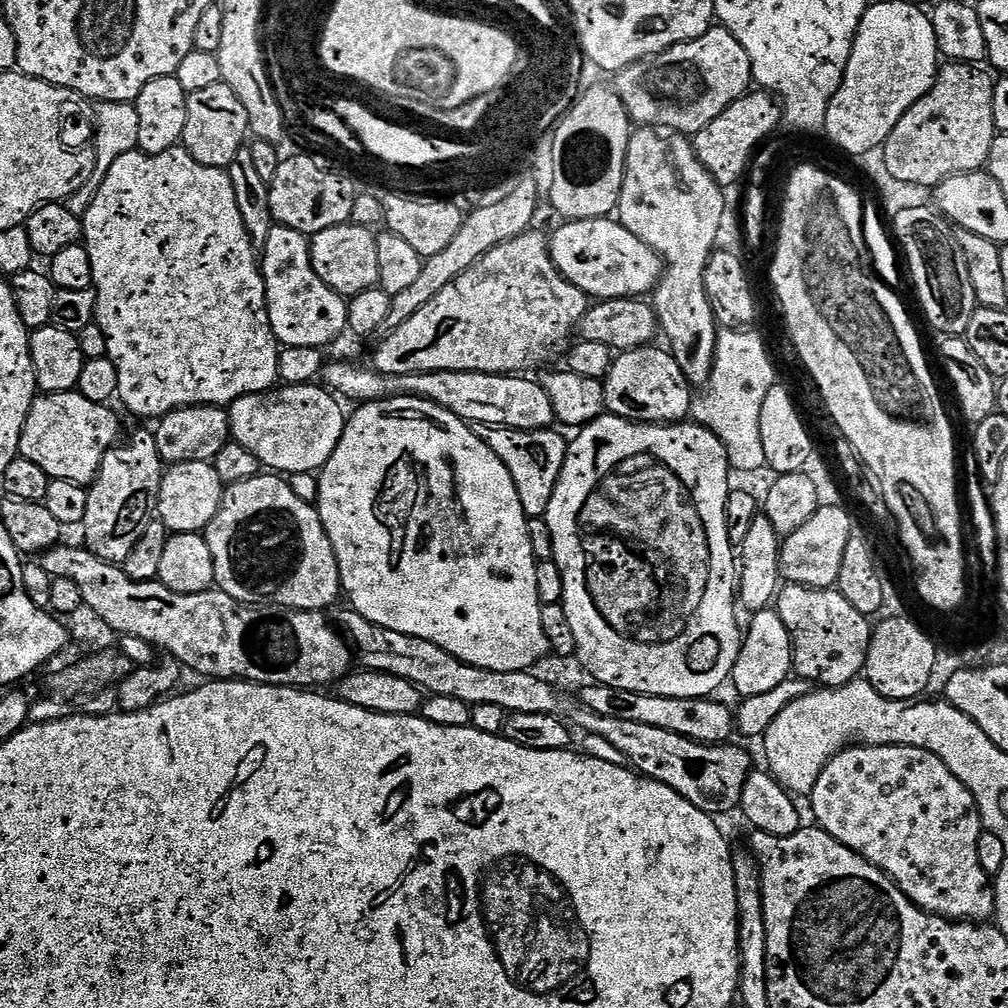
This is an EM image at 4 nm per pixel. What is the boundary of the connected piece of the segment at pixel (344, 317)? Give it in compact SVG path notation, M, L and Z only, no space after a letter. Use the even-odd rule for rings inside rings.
M276 224L266 238L262 249L262 263L260 272L264 276L264 289L266 290L266 306L272 333L285 348L294 346L310 346L321 350L327 349L327 344L332 344L340 335L345 335L348 326L348 300L339 296L312 268L312 245L309 237L298 230L290 230L286 226Z

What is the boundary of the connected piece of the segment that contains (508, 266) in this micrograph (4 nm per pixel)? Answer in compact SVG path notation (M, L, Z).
M529 230L523 232L520 236L515 236L513 240L508 240L506 243L497 246L494 250L490 250L481 260L474 262L474 266L470 266L470 270L466 270L457 280L450 282L450 286L446 286L446 290L442 290L442 294L430 298L430 302L426 306L422 306L422 310L418 310L418 314L414 314L414 318L406 318L406 322L402 322L402 326L398 326L398 330L387 333L383 337L385 340L377 346L376 353L372 356L371 367L384 375L410 375L412 373L434 371L520 374L528 370L524 368L532 368L535 364L540 364L543 360L550 359L555 354L556 348L562 347L561 349L563 349L569 343L568 335L571 332L573 335L577 331L580 319L587 314L590 307L590 297L582 290L578 290L578 286L571 284L557 270L552 261L551 254L548 253L549 237L547 235L543 236L542 233L536 231Z

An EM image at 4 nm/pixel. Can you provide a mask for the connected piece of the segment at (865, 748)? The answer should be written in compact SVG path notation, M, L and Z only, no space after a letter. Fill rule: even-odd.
M873 744L843 748L818 774L810 799L812 816L816 819L813 821L819 828L891 876L923 912L932 912L946 920L993 919L996 890L993 881L985 876L982 862L978 862L982 821L976 799L971 790L950 774L946 762L934 754L921 748L876 748Z

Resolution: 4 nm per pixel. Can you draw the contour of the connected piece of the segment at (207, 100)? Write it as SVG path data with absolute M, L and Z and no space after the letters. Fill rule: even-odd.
M223 82L209 88L188 93L186 106L186 130L182 147L202 166L227 170L234 162L240 148L245 147L249 139L248 119L238 94L230 90ZM246 139L246 140L244 140Z

